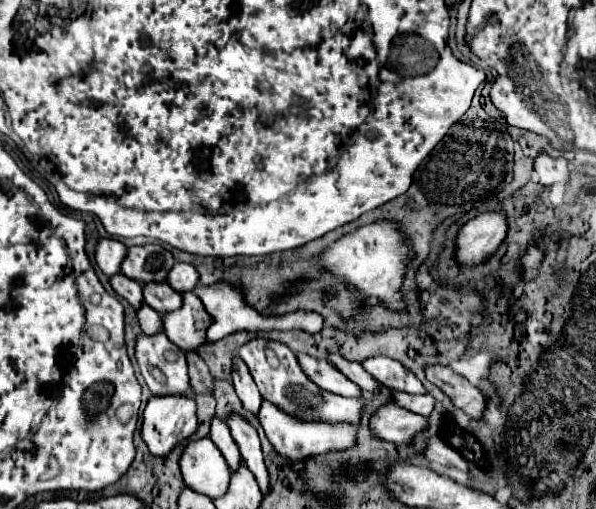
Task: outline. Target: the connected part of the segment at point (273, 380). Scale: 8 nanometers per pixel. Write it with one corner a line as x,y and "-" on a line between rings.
252,339
240,347
240,359
248,365
250,375
256,381
262,397
274,403
280,411
302,421
322,421
322,423
346,421
350,425
360,425
364,399
346,399
336,393
318,389
318,385
314,385
306,377
306,373
302,373
296,353
290,351
286,345
278,341
270,341
268,347
266,339

